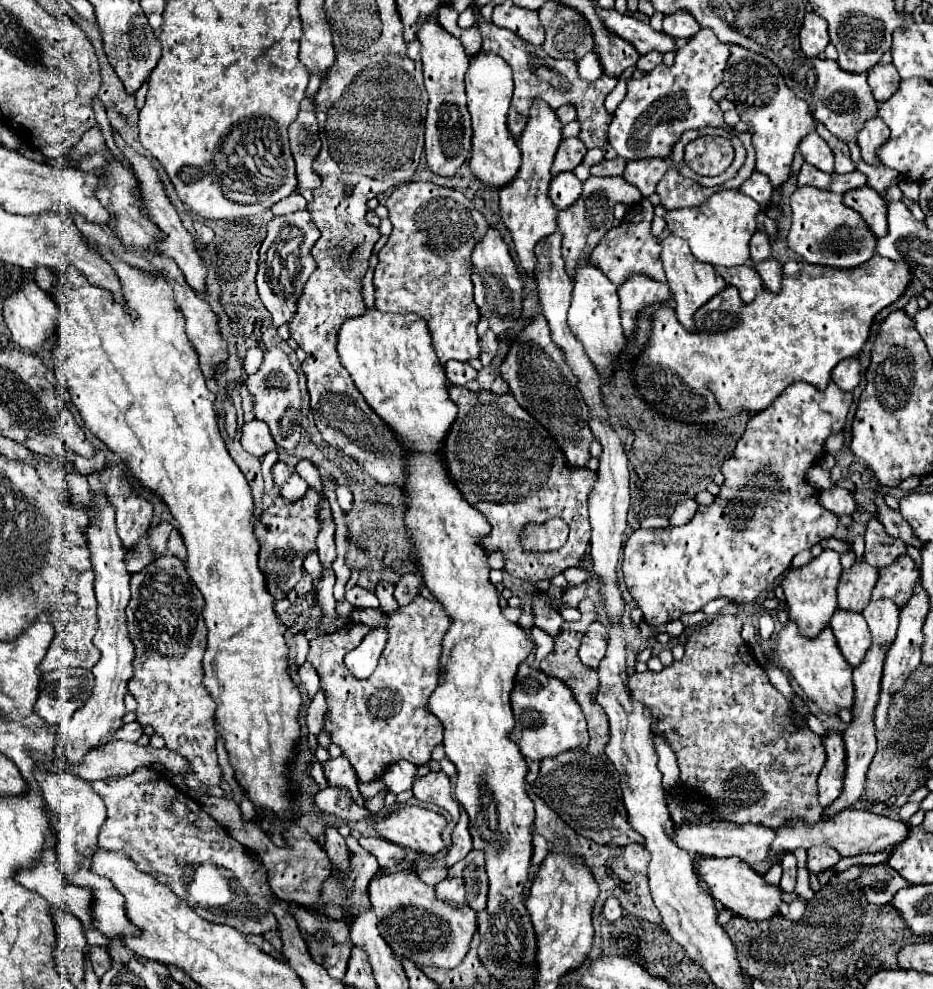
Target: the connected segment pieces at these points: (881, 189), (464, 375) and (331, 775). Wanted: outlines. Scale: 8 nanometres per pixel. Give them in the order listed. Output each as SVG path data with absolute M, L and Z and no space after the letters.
M860 162L858 170L862 170L868 176L868 184L876 188L878 194L884 194L892 184L896 184L896 178L898 178L898 172L886 166L870 166L866 162Z
M456 360L446 362L444 372L446 372L448 382L452 382L452 384L456 384L456 386L466 386L466 384L472 382L472 380L476 378L476 374L478 374L470 364L466 364L466 362L456 362Z
M338 756L334 760L322 762L322 768L324 768L324 774L326 774L326 780L328 780L330 788L344 788L344 790L348 790L352 794L354 802L358 806L366 808L366 802L364 802L360 790L356 788L356 784L358 784L356 772L354 772L354 768L350 766L350 762L344 756Z

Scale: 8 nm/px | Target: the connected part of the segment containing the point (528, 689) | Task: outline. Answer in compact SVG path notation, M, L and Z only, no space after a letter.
M524 662L518 668L510 702L516 718L516 726L510 732L510 738L520 746L526 758L544 760L544 758L554 758L568 750L588 746L584 712L578 706L574 692L562 680L550 678L542 670L532 668Z

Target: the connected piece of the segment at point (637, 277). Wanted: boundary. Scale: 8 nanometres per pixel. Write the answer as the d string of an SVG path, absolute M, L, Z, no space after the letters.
M632 274L620 288L620 316L622 316L622 328L626 336L632 336L636 324L634 318L638 310L642 310L646 304L662 302L670 296L670 288L666 282L658 282L654 278L646 278L646 274Z

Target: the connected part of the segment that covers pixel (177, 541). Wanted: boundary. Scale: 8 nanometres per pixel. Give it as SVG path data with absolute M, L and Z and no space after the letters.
M174 528L172 534L170 534L170 538L168 538L168 552L174 554L176 558L184 560L184 562L186 562L186 558L188 558L188 554L186 554L186 546L184 546L182 534L178 534L178 528Z

